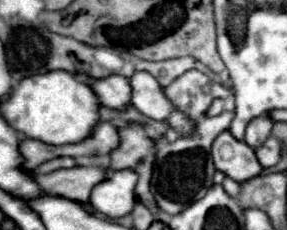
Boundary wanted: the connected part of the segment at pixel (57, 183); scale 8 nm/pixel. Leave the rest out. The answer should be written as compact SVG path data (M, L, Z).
M105 167L59 169L59 171L49 173L49 175L33 173L33 179L37 181L39 189L45 195L65 197L65 199L79 201L79 203L87 203L87 197L91 195L91 189L107 177L109 177L109 171Z

